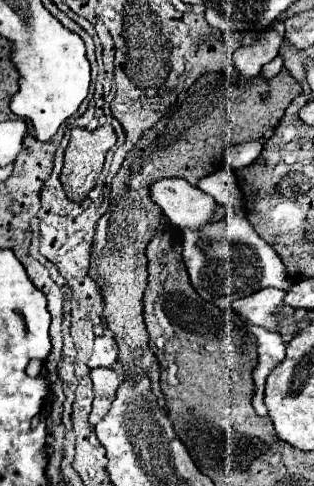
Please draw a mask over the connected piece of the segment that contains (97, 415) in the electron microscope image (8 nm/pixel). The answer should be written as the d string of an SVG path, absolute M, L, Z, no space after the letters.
M97 368L97 370L91 370L89 376L93 380L93 392L95 392L89 422L91 422L91 426L95 426L107 414L107 410L115 398L115 392L121 384L121 374L117 368L115 370L113 368Z

